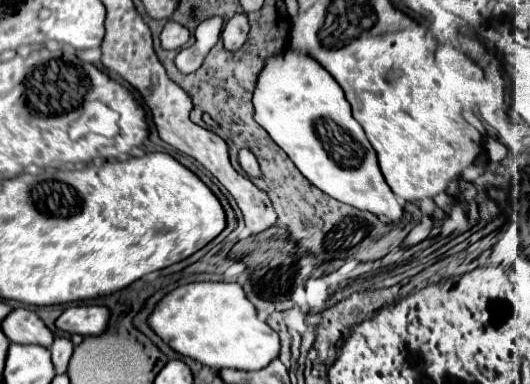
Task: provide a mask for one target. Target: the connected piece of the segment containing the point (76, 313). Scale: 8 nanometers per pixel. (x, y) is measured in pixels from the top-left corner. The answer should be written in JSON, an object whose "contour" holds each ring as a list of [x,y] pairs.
{"contour":[[[80,305],[68,307],[56,321],[56,325],[66,333],[80,335],[100,335],[106,331],[110,319],[110,309],[102,305]]]}

